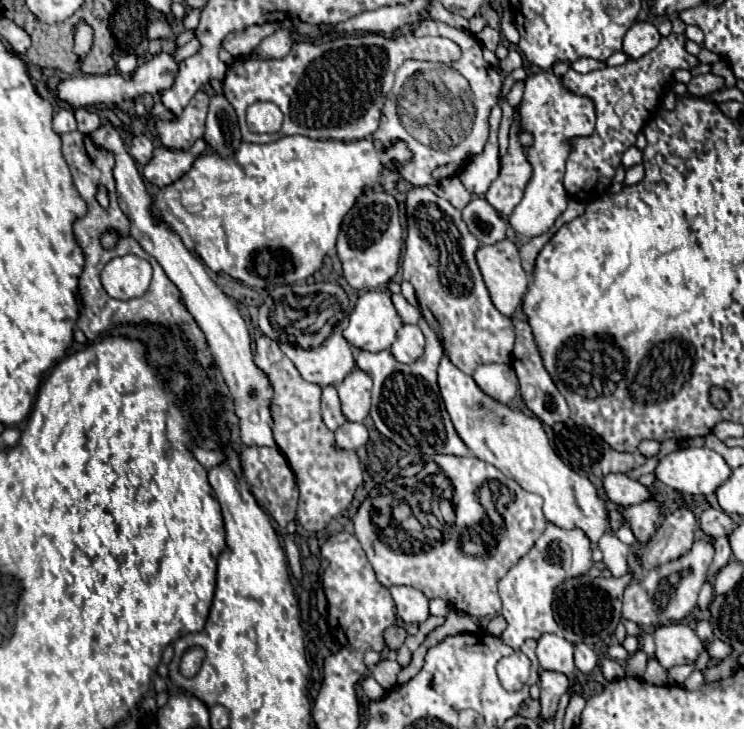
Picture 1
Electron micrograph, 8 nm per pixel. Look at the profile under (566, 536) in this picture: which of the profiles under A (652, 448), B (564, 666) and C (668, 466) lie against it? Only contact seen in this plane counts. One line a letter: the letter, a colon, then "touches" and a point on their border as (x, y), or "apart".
A: apart
B: touches (545, 633)
C: apart

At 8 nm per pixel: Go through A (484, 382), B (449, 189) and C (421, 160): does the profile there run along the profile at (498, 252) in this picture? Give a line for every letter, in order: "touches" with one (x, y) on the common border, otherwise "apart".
A: apart
B: apart
C: apart

